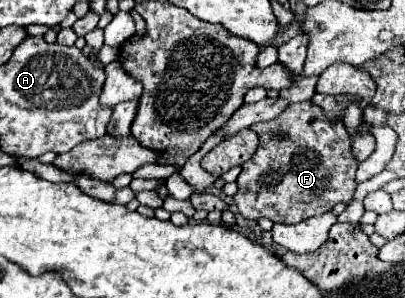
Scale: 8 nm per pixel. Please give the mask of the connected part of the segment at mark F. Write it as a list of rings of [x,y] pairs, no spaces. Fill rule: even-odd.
[[[298,102],[290,104],[278,118],[262,124],[250,126],[260,142],[256,154],[242,164],[242,172],[236,180],[238,192],[234,196],[234,202],[244,218],[258,220],[258,218],[270,218],[274,224],[298,224],[306,218],[324,214],[332,210],[338,202],[352,202],[354,190],[356,190],[356,160],[352,154],[350,134],[346,132],[342,122],[328,122],[324,118],[322,108],[318,108],[312,102]]]

